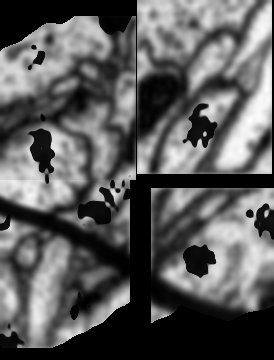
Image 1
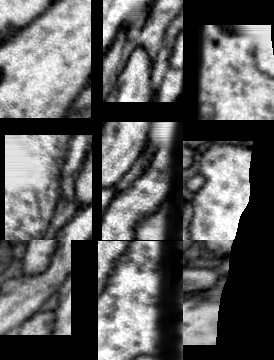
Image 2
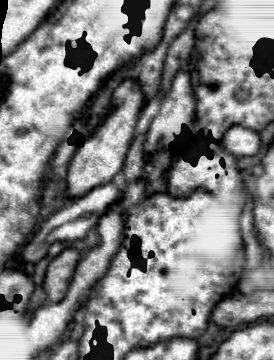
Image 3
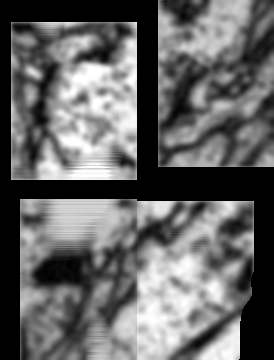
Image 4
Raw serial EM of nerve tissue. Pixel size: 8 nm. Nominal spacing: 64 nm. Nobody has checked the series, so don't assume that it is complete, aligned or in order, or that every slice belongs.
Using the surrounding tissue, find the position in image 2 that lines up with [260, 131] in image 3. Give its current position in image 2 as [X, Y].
[198, 147]

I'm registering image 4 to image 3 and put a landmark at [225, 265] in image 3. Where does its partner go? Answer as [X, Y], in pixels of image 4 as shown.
[59, 89]

